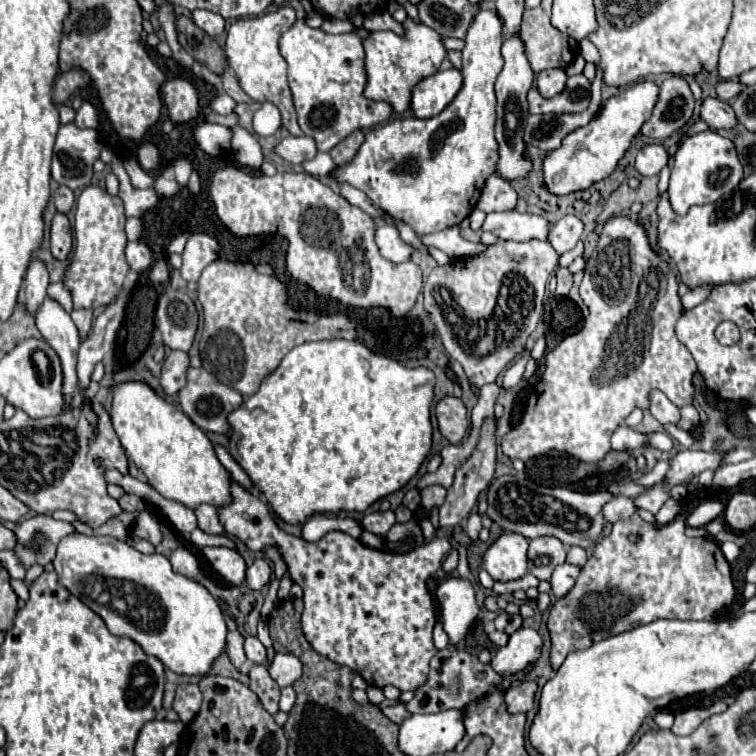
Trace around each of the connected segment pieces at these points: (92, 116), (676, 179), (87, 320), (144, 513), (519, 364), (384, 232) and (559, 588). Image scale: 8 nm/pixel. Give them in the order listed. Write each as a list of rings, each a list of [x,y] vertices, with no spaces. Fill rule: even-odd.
[[[84,102],[80,106],[80,110],[76,112],[76,126],[78,128],[98,128],[100,126],[100,120],[98,120],[98,114],[96,114],[96,108],[88,102]]]
[[[706,130],[696,136],[690,136],[688,140],[684,140],[684,144],[678,148],[674,156],[674,166],[670,174],[670,186],[668,186],[668,198],[672,210],[676,214],[686,214],[694,204],[712,204],[722,194],[736,188],[742,176],[744,170],[732,140],[720,136],[714,130]]]
[[[92,308],[72,310],[72,320],[78,326],[78,332],[84,332],[84,338],[88,336],[88,332],[92,328],[92,318],[94,318],[94,310]]]
[[[140,510],[138,516],[134,518],[134,528],[132,532],[140,538],[150,540],[152,544],[160,544],[162,540],[162,532],[160,532],[160,524],[154,518],[154,514],[150,514],[148,510]]]
[[[522,354],[522,357],[505,371],[501,384],[502,388],[513,387],[522,379],[528,360],[529,358],[523,357]]]
[[[380,224],[374,232],[374,242],[376,242],[380,254],[394,264],[410,260],[412,248],[408,248],[408,244],[404,244],[400,240],[400,236],[396,236],[396,228],[392,228],[388,224]]]
[[[560,564],[554,570],[554,574],[550,578],[550,584],[552,584],[552,592],[556,594],[556,598],[562,598],[570,592],[578,574],[580,574],[580,568],[572,566],[572,564]]]

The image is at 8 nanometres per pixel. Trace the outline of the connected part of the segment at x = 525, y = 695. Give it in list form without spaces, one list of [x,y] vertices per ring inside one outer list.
[[[520,680],[516,684],[512,684],[506,690],[506,704],[508,704],[508,712],[516,714],[516,712],[528,712],[534,706],[534,696],[536,696],[538,684],[532,680]]]

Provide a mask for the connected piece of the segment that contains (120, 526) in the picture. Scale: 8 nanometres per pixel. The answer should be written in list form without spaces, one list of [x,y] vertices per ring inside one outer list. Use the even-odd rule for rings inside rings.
[[[118,514],[114,518],[110,518],[108,522],[104,522],[102,526],[98,528],[88,528],[86,524],[80,524],[80,522],[74,522],[74,528],[80,532],[80,534],[86,534],[86,536],[114,536],[118,540],[126,540],[128,534],[130,534],[130,526],[132,526],[132,514]]]

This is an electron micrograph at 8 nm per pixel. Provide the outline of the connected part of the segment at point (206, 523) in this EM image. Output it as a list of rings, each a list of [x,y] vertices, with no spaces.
[[[202,504],[194,512],[198,516],[198,528],[202,532],[206,532],[206,534],[222,534],[224,532],[224,526],[218,520],[218,510],[216,508],[212,508],[208,504]]]

